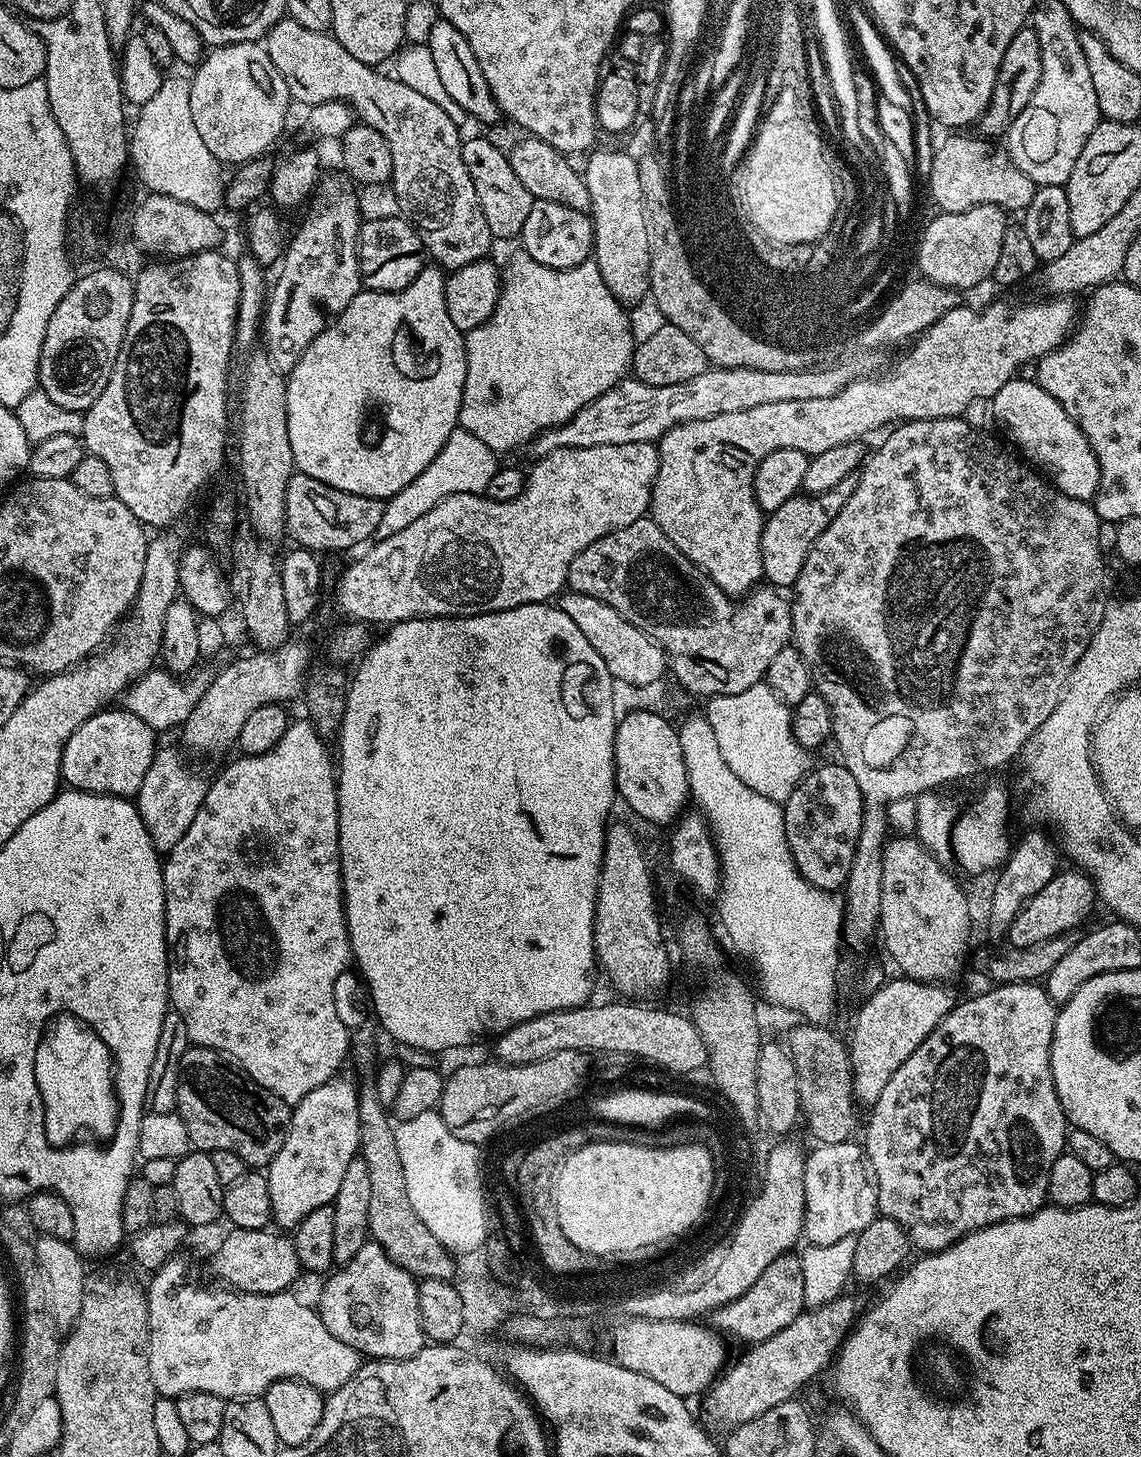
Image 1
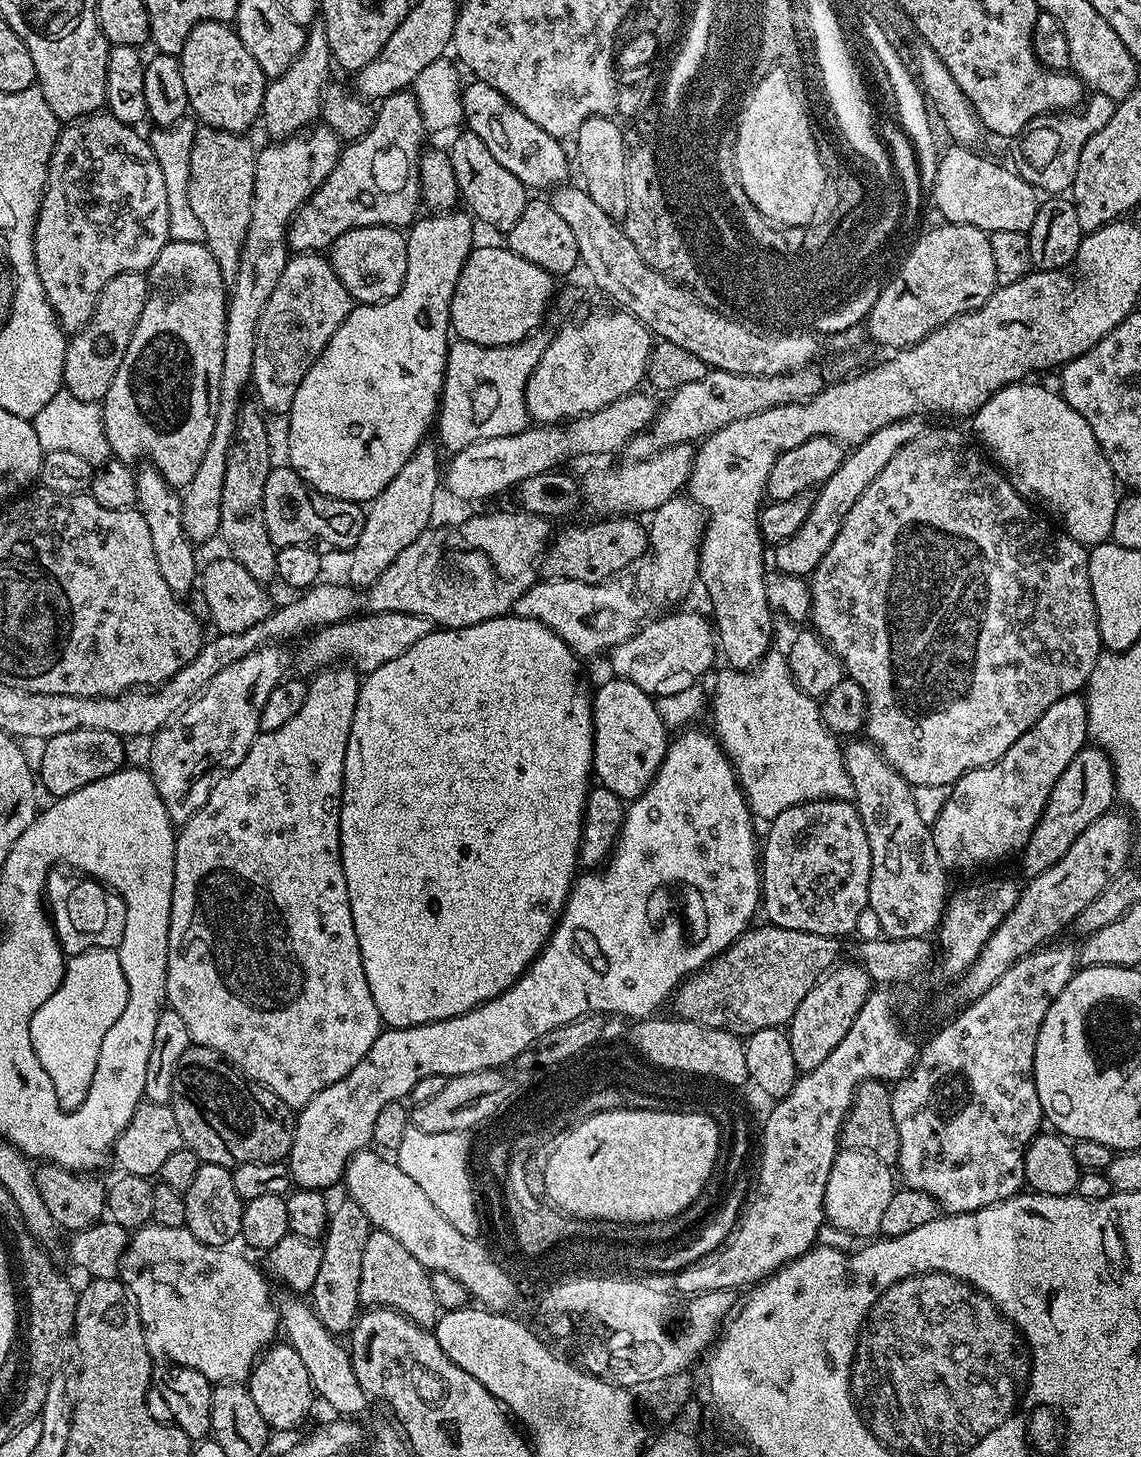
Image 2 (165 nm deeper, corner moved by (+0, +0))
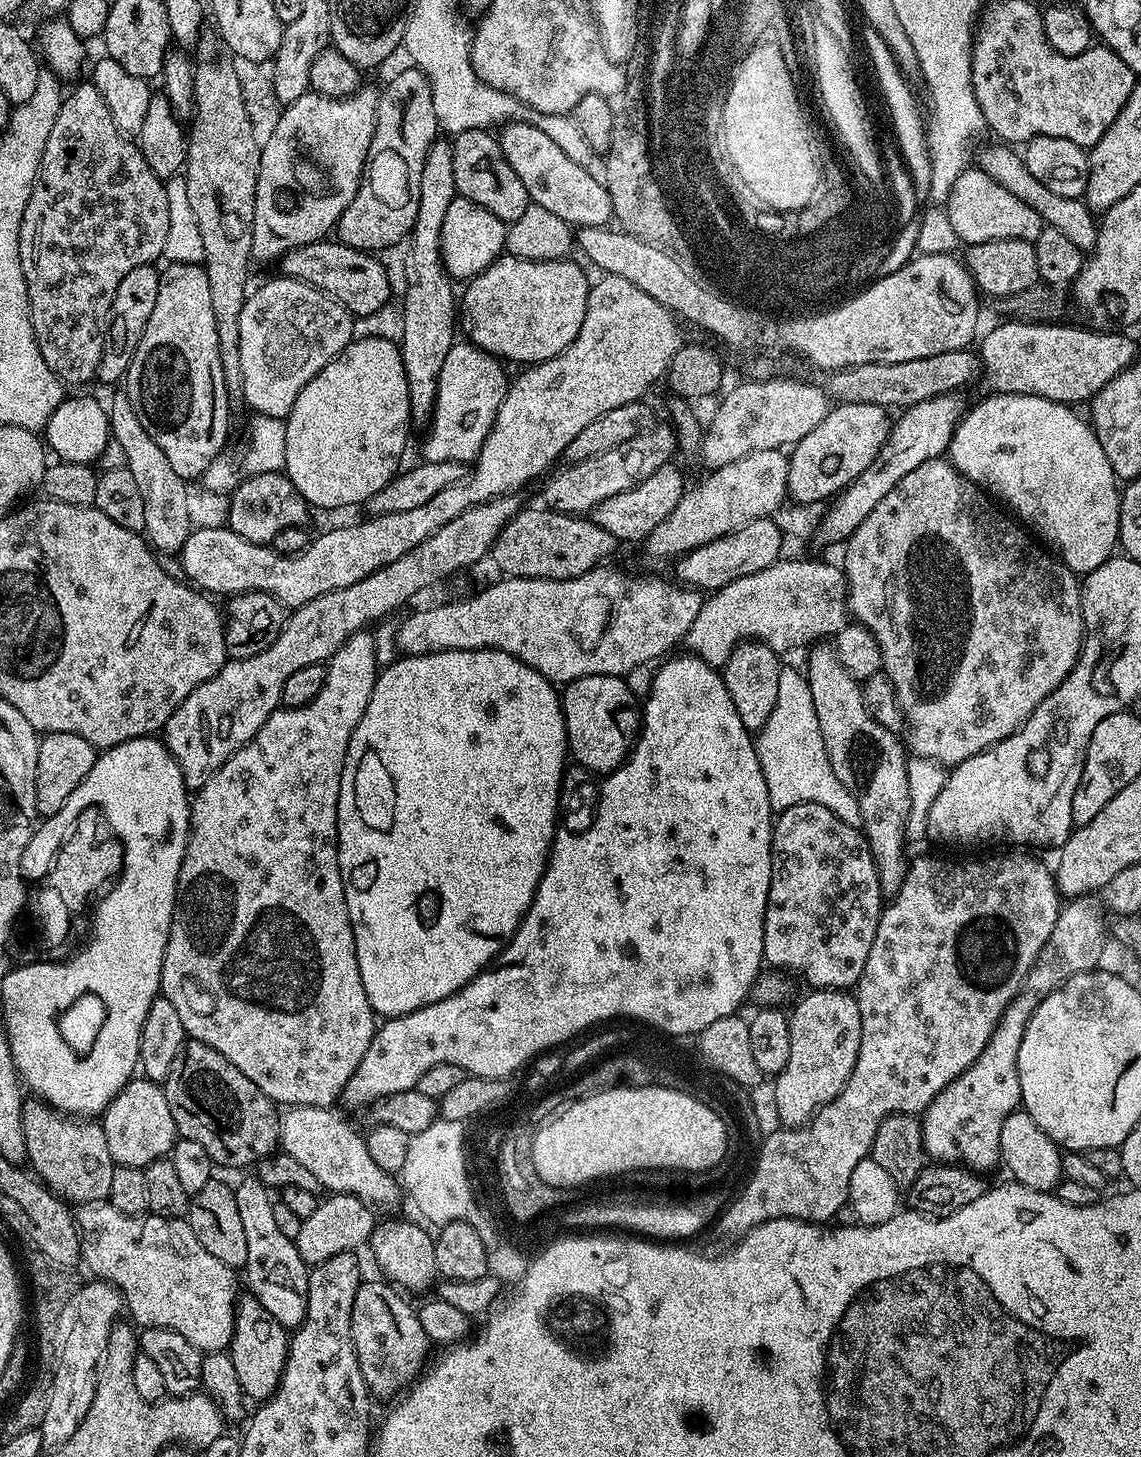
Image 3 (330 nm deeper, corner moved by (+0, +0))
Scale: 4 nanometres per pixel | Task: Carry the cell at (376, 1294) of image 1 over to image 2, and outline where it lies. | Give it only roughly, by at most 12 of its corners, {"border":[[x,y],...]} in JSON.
{"border":[[373,1230],[362,1254],[360,1302],[435,1329],[428,1269]]}

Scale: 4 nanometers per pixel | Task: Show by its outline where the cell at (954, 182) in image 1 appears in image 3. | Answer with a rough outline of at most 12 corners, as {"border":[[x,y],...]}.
{"border":[[978,166],[946,201],[965,245],[1035,242],[1043,218]]}

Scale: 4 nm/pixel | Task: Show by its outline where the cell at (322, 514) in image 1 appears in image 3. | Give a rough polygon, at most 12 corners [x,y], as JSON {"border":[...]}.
{"border":[[283,471],[247,475],[227,527],[271,545],[307,525],[310,505]]}

